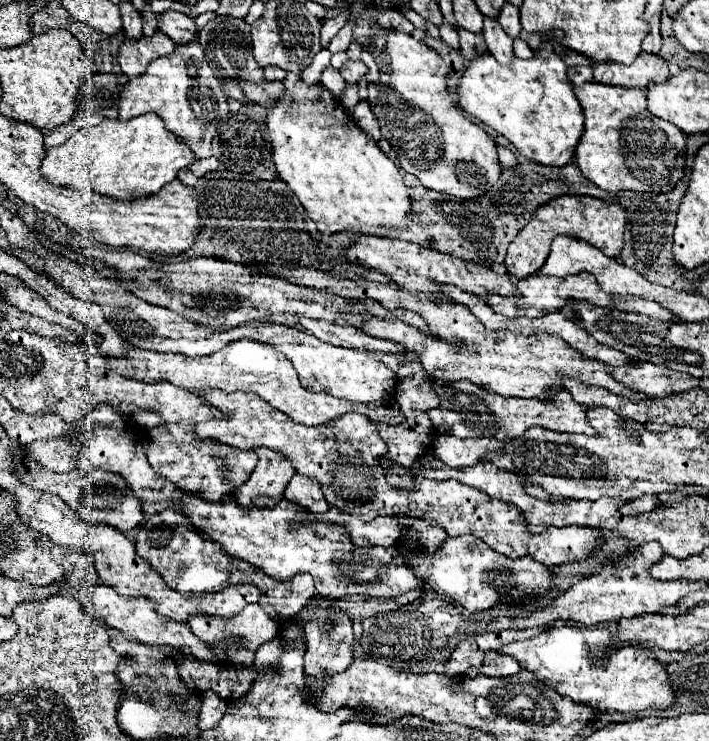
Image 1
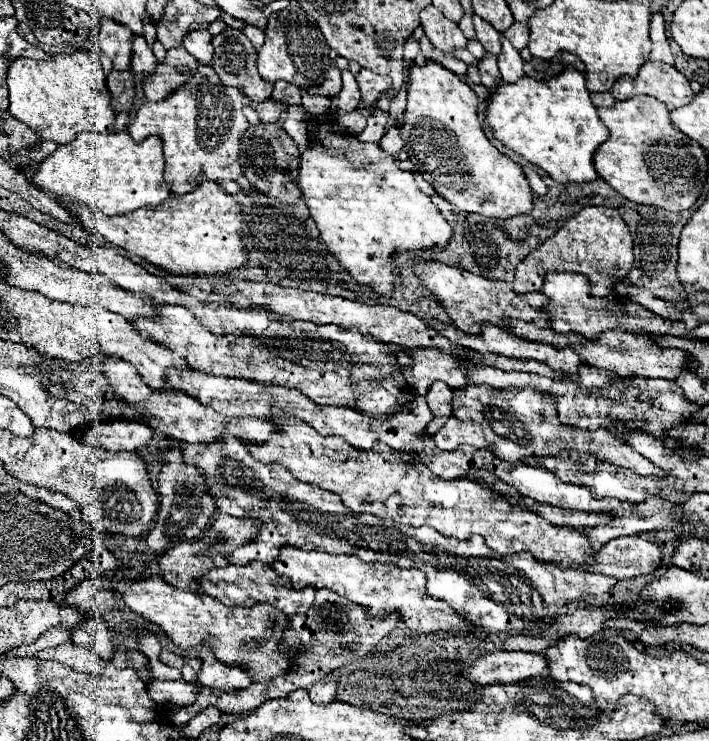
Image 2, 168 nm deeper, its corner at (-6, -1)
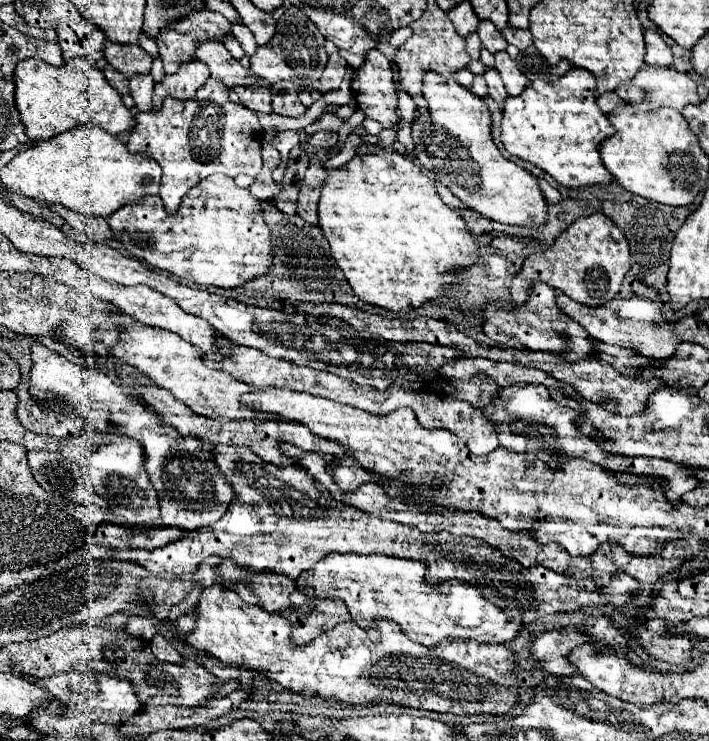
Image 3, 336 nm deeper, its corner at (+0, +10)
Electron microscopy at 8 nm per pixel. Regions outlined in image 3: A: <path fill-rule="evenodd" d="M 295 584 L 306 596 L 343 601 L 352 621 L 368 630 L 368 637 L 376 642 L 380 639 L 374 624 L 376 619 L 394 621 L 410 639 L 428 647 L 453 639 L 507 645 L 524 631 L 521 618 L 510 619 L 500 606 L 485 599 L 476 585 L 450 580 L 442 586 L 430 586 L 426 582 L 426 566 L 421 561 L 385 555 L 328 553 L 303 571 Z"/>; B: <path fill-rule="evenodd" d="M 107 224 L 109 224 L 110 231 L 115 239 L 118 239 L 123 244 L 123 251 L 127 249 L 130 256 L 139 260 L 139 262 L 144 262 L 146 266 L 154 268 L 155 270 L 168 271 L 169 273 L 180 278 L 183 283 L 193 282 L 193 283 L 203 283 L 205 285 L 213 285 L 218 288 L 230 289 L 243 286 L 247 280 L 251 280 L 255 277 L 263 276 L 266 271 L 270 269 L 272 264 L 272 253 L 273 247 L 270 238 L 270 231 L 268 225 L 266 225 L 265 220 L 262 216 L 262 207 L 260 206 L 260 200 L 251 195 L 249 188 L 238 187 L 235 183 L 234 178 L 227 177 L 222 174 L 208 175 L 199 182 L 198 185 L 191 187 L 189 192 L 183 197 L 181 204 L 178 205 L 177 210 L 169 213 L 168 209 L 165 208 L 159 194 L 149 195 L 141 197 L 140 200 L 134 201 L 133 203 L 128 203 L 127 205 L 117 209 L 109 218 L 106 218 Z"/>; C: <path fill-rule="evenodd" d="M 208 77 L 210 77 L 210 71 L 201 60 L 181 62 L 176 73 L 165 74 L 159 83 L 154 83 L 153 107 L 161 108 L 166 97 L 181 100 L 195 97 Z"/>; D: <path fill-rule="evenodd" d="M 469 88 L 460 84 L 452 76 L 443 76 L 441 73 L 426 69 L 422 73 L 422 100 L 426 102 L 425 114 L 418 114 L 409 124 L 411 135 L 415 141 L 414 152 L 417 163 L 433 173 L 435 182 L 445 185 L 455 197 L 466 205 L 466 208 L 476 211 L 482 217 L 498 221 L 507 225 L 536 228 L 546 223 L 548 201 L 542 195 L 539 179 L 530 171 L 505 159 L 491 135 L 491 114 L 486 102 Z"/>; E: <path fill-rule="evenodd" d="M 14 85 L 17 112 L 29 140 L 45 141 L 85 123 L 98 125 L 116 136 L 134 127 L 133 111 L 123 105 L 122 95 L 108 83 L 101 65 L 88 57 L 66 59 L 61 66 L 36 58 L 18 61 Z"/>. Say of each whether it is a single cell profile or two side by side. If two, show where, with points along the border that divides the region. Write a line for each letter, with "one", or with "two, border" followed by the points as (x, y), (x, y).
A: one
B: one
C: one
D: one
E: one

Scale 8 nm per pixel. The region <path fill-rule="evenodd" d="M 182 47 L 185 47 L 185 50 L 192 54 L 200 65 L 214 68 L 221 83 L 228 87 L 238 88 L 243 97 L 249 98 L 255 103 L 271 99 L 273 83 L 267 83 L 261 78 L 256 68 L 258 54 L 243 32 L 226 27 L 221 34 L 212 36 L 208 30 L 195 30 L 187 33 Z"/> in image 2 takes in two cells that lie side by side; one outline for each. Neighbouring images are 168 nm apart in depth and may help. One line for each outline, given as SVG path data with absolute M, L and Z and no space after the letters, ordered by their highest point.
M226 27L221 34L219 33L219 35L212 38L212 46L215 50L212 68L215 69L223 85L238 88L243 97L249 98L255 103L271 99L271 92L273 92L274 88L273 83L267 83L261 78L256 68L258 54L249 38L243 32Z
M195 30L187 33L182 47L192 54L202 66L213 66L215 50L212 46L212 36L208 30Z

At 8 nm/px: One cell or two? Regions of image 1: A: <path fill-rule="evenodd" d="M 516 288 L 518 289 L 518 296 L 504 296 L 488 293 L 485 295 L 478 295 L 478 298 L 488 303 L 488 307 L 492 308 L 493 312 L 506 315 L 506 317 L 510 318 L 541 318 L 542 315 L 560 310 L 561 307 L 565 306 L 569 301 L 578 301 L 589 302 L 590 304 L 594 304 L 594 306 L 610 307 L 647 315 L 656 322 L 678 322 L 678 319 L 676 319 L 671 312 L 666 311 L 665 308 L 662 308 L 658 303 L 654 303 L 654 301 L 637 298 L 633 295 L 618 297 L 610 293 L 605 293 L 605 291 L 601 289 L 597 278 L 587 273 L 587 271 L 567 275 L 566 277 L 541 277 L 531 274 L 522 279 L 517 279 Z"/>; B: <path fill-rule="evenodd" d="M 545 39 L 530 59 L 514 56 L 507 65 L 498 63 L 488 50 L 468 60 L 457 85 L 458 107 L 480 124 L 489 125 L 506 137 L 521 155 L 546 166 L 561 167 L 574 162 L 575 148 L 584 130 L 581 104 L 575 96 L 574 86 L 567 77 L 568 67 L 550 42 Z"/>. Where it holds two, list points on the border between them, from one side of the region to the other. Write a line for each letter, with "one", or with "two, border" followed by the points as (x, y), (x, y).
A: one
B: one

